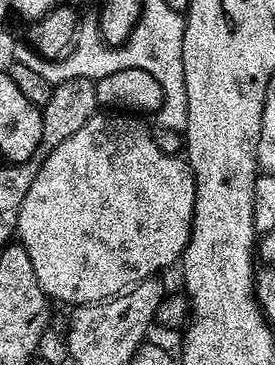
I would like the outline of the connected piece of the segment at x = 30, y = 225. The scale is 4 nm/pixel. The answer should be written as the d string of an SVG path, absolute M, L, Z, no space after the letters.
M102 114L93 115L79 130L67 138L53 150L42 162L41 169L31 182L31 190L23 198L17 215L16 239L31 256L31 267L35 269L35 278L39 278L39 286L49 295L50 301L62 300L68 306L96 304L103 300L111 300L122 292L128 292L136 284L156 277L160 268L169 268L178 263L193 230L193 171L180 155L168 156L161 153L153 141L150 126L133 114Z

